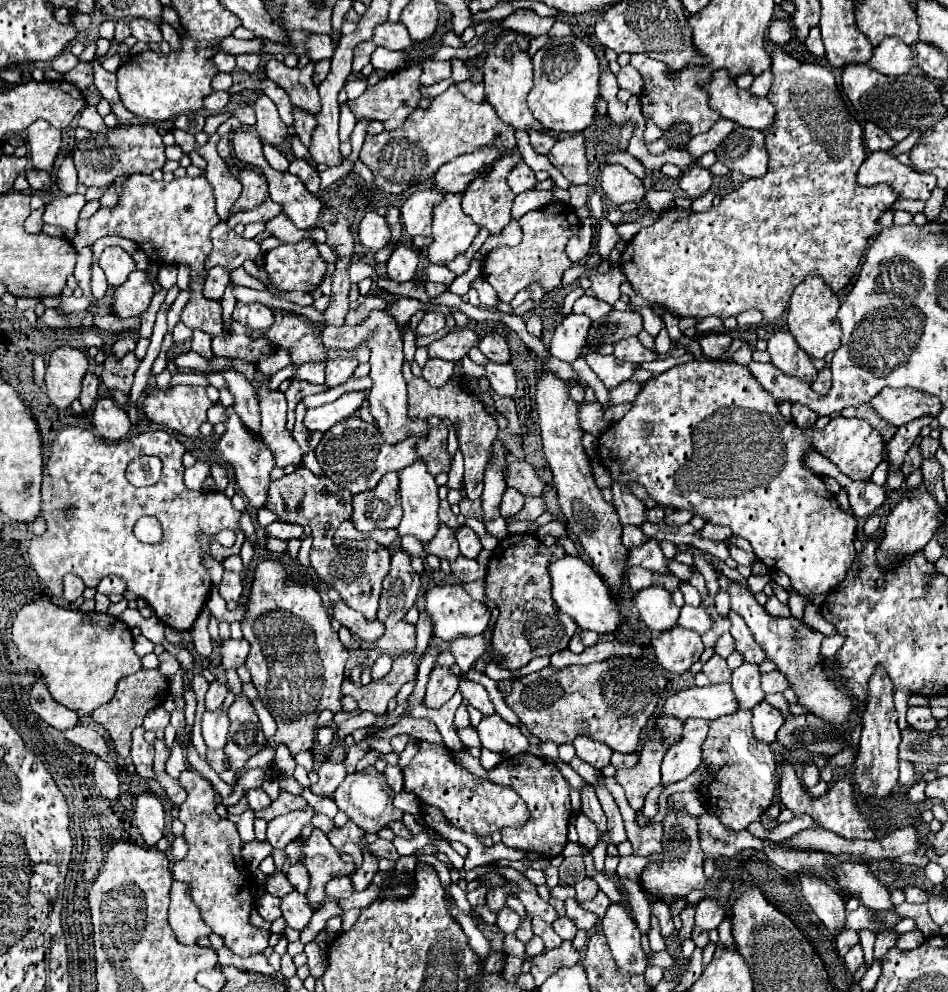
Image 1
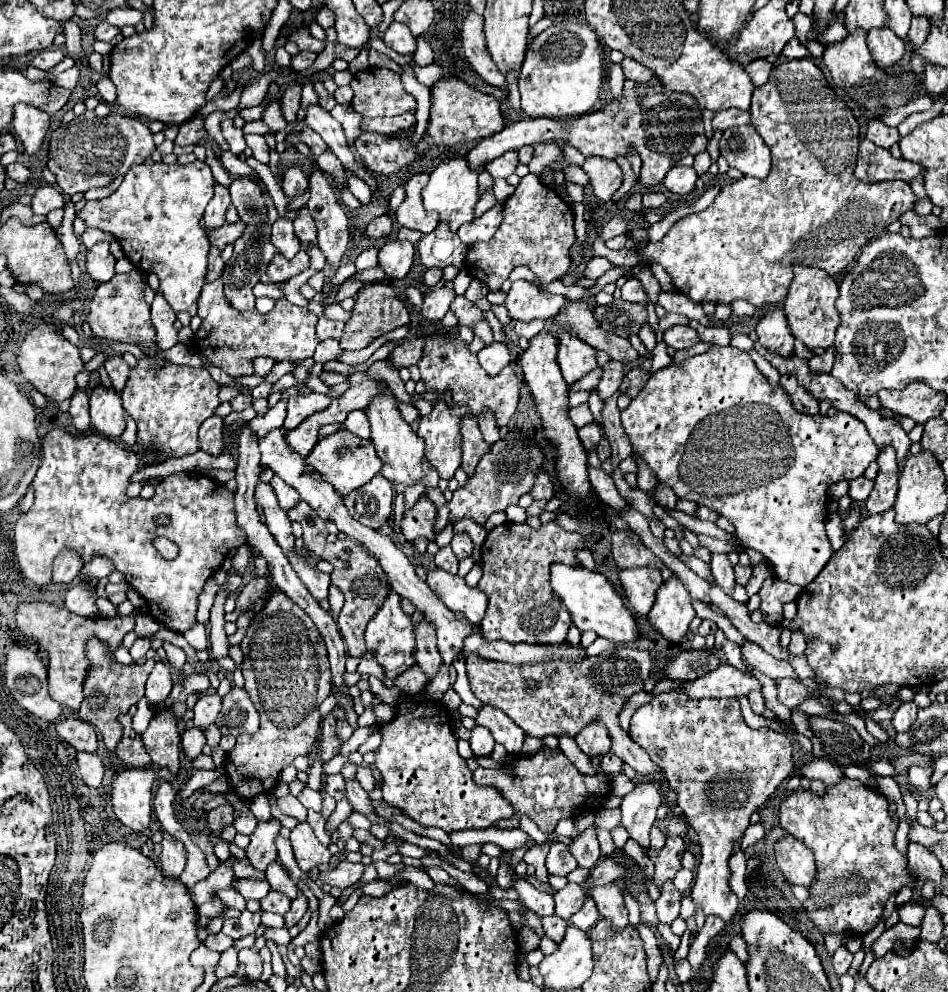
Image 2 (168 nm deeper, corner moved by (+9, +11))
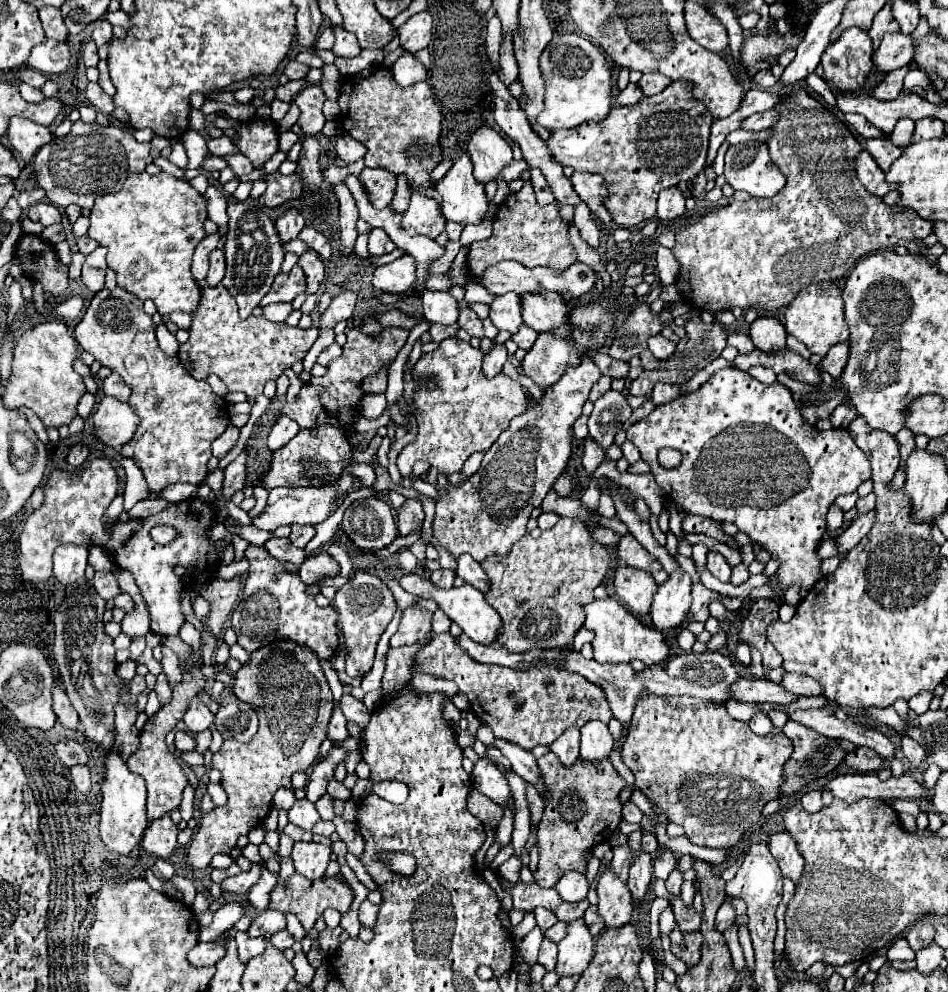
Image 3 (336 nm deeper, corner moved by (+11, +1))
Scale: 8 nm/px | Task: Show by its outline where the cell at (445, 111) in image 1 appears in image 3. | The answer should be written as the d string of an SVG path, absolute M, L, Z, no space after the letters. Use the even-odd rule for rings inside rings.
M365 167L359 177L361 177L361 183L365 185L365 189L369 189L369 197L373 197L373 205L383 209L385 205L391 203L397 177L389 169Z

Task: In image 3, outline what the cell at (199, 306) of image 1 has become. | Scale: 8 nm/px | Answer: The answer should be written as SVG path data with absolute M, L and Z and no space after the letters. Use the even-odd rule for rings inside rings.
M133 173L121 191L97 197L89 219L91 227L87 233L109 249L107 263L117 273L119 287L135 293L141 301L153 299L161 315L169 315L173 311L183 311L189 315L195 313L201 301L201 287L191 273L191 257L201 237L205 237L203 221L207 219L207 199L189 183L189 179L177 179L169 173Z

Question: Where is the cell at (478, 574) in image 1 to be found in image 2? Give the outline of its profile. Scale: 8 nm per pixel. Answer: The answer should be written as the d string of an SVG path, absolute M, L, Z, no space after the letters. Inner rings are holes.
M443 547L443 549L439 549L439 551L435 553L435 565L437 565L439 569L449 571L451 575L457 575L457 563L459 563L459 559L457 559L455 553L451 551L451 547Z

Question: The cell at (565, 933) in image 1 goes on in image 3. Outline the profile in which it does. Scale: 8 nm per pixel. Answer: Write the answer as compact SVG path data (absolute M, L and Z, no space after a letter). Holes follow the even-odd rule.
M543 939L541 951L539 951L539 963L547 971L553 971L553 965L557 963L557 943L553 943L551 939Z

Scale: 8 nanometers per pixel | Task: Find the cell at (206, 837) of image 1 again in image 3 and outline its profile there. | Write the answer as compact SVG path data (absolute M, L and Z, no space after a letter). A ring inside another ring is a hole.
M199 943L197 945L197 951L191 949L189 955L187 955L187 961L191 965L197 965L197 967L205 967L205 965L215 965L217 961L221 961L221 957L225 957L225 945L223 943ZM203 945L203 951L199 951L199 947ZM215 949L215 951L213 951Z

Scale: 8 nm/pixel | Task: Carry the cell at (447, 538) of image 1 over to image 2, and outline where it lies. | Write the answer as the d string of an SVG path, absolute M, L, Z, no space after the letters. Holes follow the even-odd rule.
M423 495L411 509L405 511L401 519L401 531L407 541L415 541L417 537L433 539L433 523L437 517L435 505Z

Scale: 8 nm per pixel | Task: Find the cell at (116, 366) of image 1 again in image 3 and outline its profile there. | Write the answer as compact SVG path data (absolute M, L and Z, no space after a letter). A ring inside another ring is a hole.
M111 373L109 377L103 379L103 393L109 397L115 397L119 401L127 401L131 389L125 385L125 381L121 379L119 373Z

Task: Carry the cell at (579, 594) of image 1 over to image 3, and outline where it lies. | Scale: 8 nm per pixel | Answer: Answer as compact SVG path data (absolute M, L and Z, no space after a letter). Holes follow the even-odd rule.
M613 597L607 599L593 599L591 603L583 605L585 611L585 629L589 629L595 637L591 641L595 659L601 663L629 663L631 659L641 659L645 665L659 663L663 665L669 657L669 647L663 639L663 635L653 629L643 625L639 619L635 619L619 601Z

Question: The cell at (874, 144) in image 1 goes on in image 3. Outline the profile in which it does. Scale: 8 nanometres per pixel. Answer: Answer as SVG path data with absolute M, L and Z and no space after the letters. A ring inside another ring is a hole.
M867 139L865 149L871 153L871 157L877 161L877 165L887 173L891 163L903 153L897 145L891 143L891 139Z

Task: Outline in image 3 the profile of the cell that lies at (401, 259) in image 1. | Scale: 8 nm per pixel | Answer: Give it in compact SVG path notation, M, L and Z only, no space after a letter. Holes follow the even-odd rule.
M401 255L399 259L379 265L373 273L373 287L387 293L405 293L415 283L415 261L411 255Z

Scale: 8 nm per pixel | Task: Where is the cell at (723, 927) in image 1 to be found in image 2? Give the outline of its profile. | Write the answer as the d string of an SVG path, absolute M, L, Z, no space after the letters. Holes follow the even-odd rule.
M741 935L734 936L731 939L729 948L737 955L737 957L746 964L748 961L747 945Z

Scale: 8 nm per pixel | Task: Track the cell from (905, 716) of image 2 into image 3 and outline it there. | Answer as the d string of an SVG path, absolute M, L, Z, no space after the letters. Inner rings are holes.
M907 735L901 737L901 751L903 751L903 755L909 759L909 763L913 767L919 767L921 759L925 757L925 749L921 749L921 745L915 739L907 737Z

